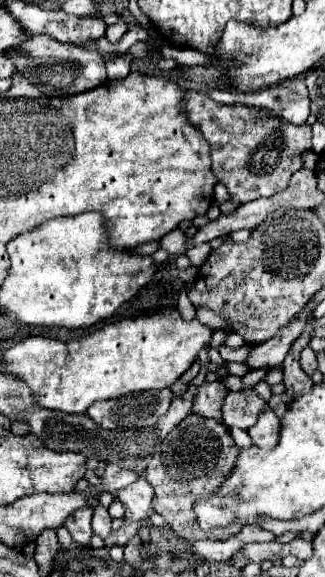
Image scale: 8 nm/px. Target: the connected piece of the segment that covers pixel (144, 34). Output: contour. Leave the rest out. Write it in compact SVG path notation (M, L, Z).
M138 22L132 24L128 28L128 32L122 36L122 40L118 44L110 44L106 38L98 40L98 50L106 52L106 54L120 54L120 52L128 52L136 42L148 42L150 40L150 30L146 30L144 26L140 26Z

